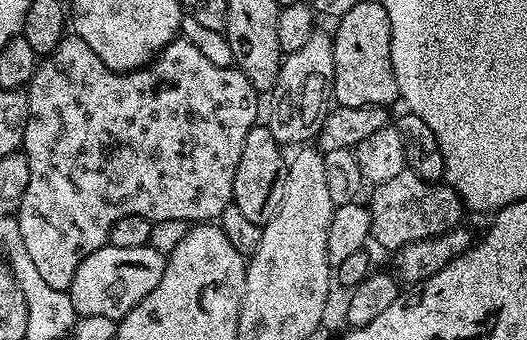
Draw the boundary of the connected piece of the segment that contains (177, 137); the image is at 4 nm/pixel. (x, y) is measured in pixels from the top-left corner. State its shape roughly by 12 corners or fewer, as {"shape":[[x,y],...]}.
{"shape":[[68,32],[28,87],[16,215],[50,288],[120,216],[210,224],[259,91],[187,38]]}

